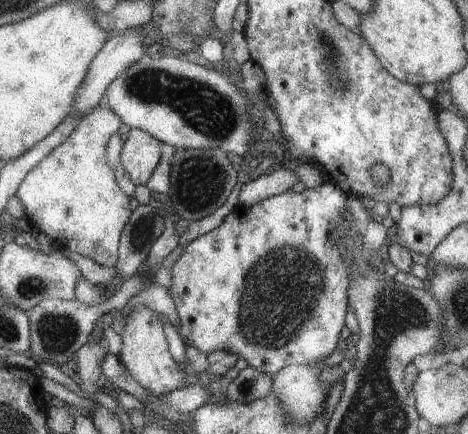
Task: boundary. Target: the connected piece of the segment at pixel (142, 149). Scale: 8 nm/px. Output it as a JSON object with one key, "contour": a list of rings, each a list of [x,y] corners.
{"contour":[[[139,129],[123,130],[120,164],[134,185],[143,185],[157,166],[163,144],[148,132]]]}

